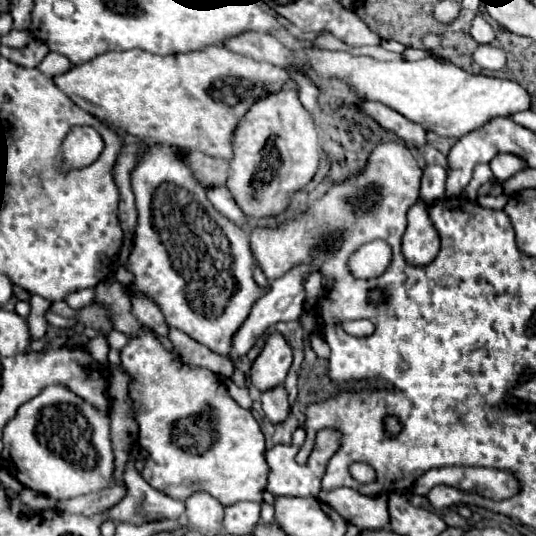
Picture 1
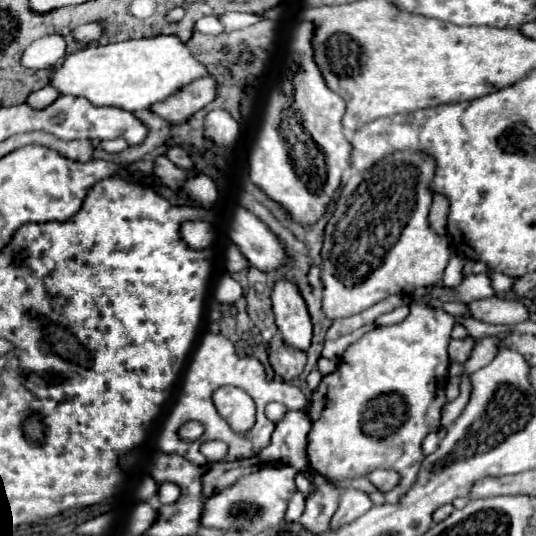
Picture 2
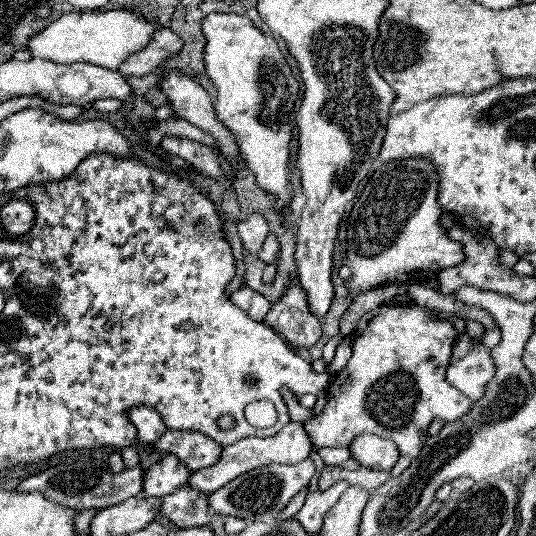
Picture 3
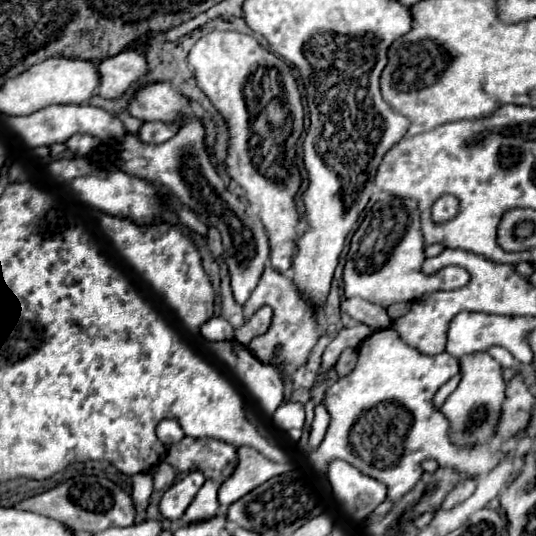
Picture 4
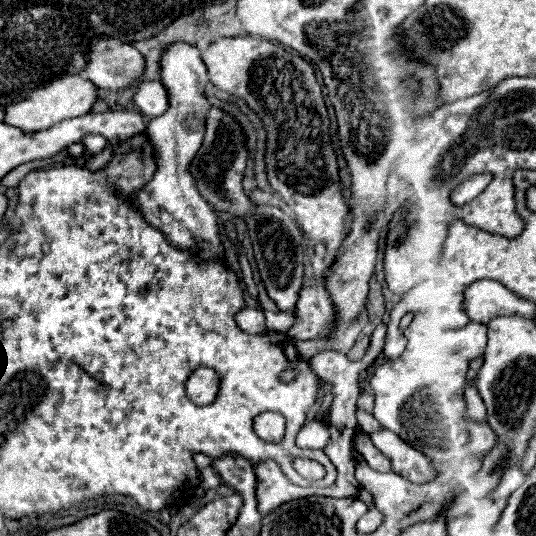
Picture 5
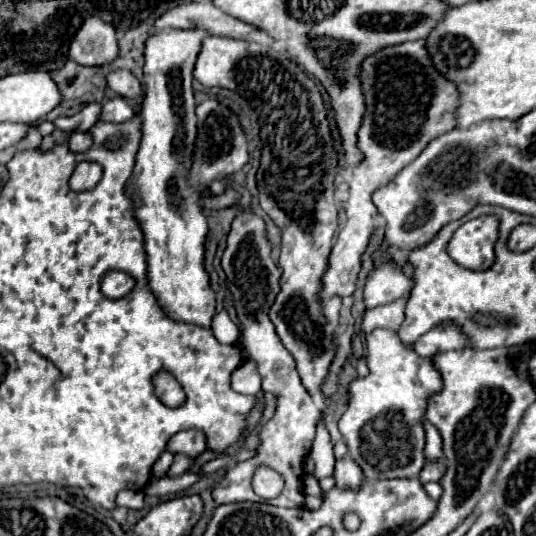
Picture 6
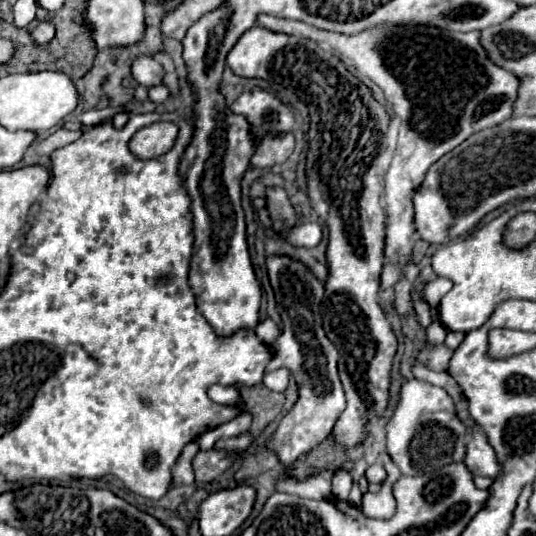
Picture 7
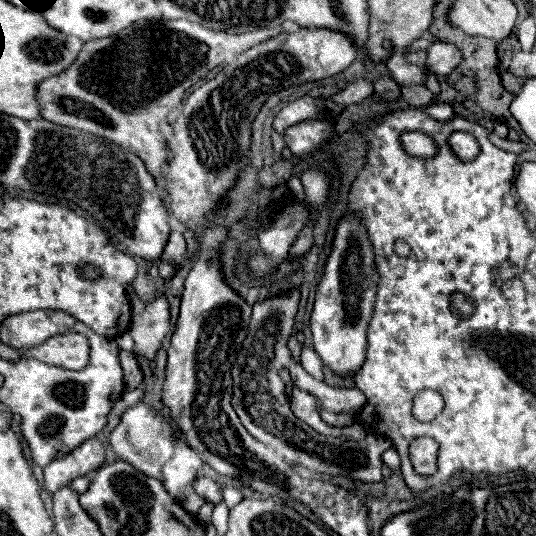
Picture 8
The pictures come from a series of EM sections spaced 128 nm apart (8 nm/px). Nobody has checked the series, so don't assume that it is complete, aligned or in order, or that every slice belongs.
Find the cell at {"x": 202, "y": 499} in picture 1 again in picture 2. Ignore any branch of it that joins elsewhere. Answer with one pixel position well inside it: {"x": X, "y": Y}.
{"x": 354, "y": 503}

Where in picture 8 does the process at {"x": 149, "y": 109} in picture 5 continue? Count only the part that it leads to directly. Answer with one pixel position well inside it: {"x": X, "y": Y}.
{"x": 442, "y": 57}

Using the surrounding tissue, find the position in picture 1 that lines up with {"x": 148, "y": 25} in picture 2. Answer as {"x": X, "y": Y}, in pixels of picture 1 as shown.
{"x": 454, "y": 54}

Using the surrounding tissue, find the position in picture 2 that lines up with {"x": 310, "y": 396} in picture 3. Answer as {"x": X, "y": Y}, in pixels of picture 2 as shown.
{"x": 299, "y": 419}

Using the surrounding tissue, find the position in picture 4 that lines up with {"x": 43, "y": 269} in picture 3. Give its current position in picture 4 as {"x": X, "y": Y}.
{"x": 76, "y": 270}

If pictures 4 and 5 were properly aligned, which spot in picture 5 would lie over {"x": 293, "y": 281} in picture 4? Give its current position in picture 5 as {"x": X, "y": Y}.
{"x": 329, "y": 269}

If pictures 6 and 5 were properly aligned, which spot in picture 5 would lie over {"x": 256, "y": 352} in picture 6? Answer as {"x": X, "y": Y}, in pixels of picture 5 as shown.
{"x": 290, "y": 346}

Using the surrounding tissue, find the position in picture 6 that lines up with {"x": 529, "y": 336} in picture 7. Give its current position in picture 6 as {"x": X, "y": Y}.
{"x": 489, "y": 342}

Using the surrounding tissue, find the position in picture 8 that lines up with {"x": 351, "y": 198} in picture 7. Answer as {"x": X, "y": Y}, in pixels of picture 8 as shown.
{"x": 223, "y": 203}

